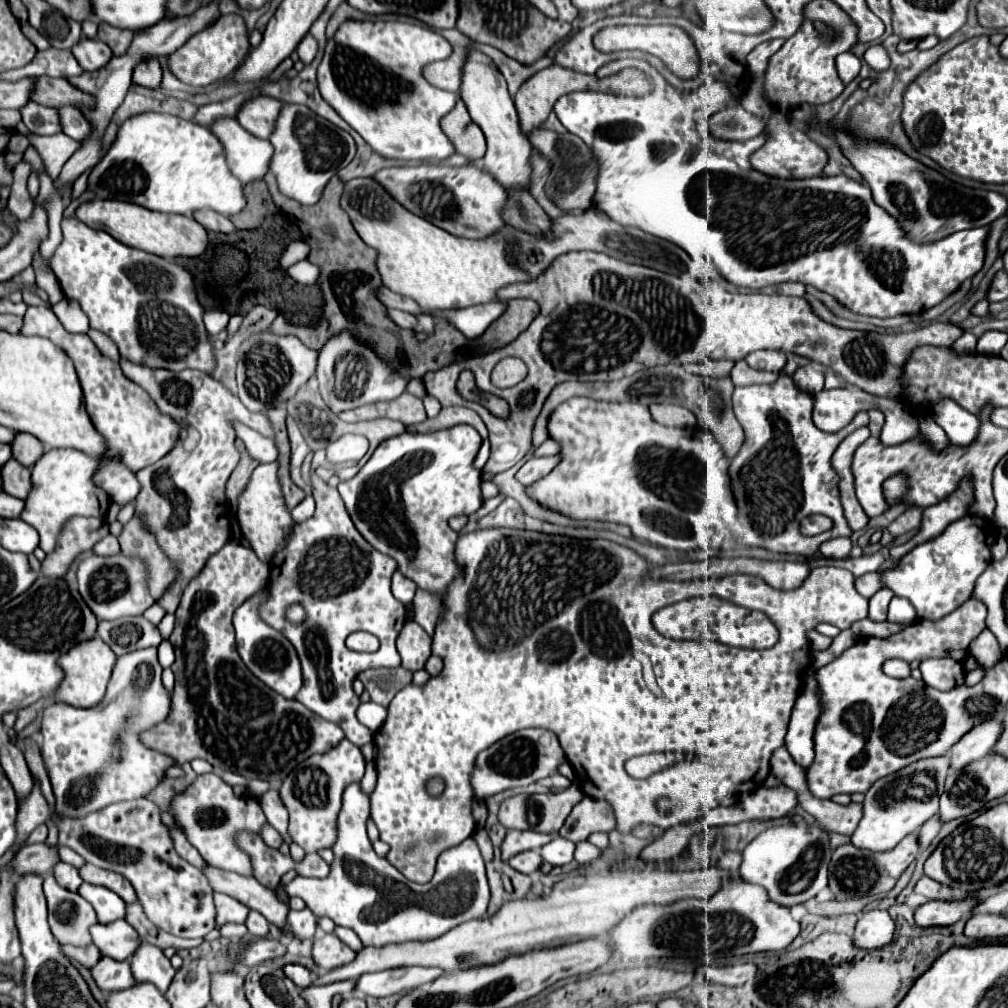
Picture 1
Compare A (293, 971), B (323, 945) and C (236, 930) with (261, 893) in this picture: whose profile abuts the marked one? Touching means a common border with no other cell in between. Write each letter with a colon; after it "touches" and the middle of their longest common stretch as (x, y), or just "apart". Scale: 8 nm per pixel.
A: apart
B: apart
C: apart

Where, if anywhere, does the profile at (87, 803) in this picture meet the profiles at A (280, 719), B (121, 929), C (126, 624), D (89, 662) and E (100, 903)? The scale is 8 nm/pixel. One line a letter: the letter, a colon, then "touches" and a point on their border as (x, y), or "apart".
A: touches (151, 728)
B: apart
C: touches (137, 650)
D: touches (95, 704)
E: apart

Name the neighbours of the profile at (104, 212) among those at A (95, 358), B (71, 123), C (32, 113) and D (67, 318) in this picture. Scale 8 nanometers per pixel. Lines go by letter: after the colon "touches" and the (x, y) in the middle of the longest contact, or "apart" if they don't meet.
A: apart
B: apart
C: apart
D: apart

